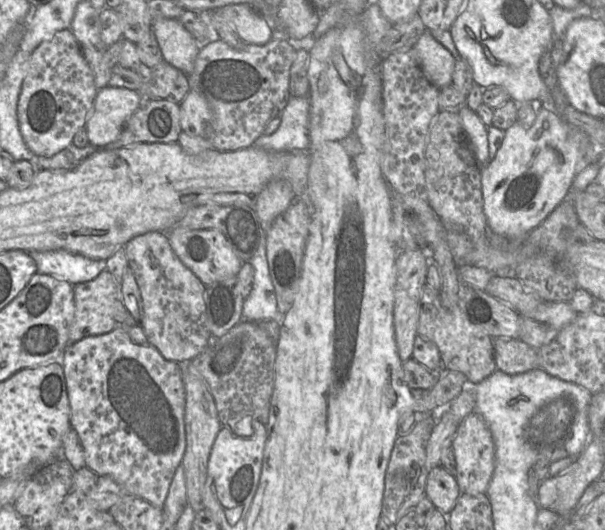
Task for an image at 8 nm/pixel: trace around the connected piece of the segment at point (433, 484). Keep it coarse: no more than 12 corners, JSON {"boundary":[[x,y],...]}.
{"boundary":[[443,466],[429,472],[425,494],[443,514],[461,493]]}

